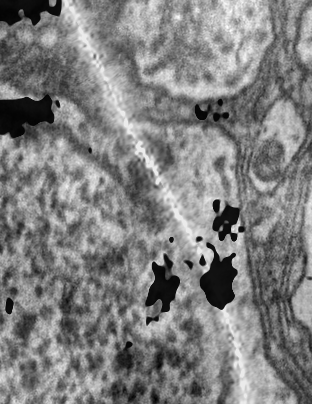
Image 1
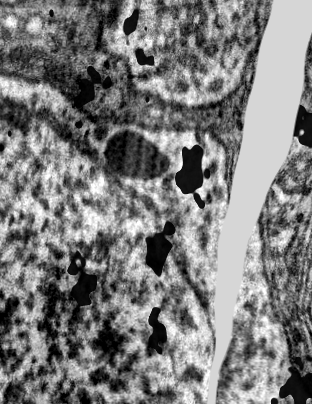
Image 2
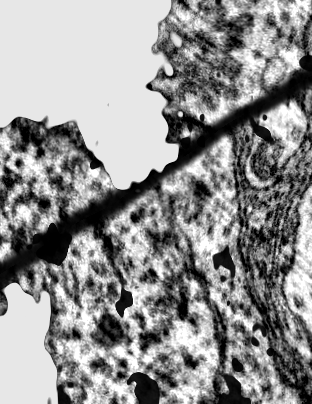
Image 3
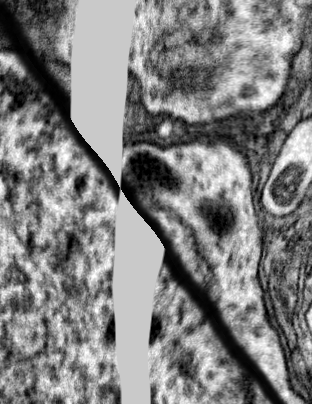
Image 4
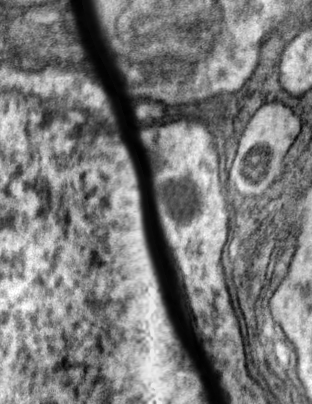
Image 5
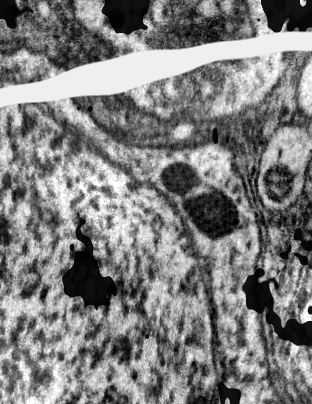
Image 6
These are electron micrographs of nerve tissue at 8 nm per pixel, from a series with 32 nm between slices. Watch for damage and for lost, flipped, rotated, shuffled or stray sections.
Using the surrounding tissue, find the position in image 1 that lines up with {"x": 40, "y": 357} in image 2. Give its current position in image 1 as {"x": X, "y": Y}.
{"x": 59, "y": 370}

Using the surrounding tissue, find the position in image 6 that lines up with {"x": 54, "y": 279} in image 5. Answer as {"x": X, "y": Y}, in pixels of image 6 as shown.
{"x": 41, "y": 290}

